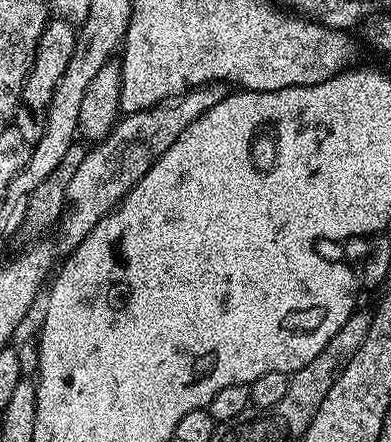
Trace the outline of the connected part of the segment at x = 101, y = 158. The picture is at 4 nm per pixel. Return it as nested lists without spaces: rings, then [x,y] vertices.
[[[222,84],[199,86],[187,89],[179,98],[153,106],[151,110],[119,117],[118,123],[110,129],[110,135],[87,149],[80,168],[76,168],[75,176],[69,181],[66,205],[60,219],[62,235],[56,238],[57,249],[63,252],[76,249],[100,219],[115,209],[122,197],[147,174],[152,164],[176,144],[180,132],[204,116],[208,108],[220,104],[227,93],[227,87]]]

